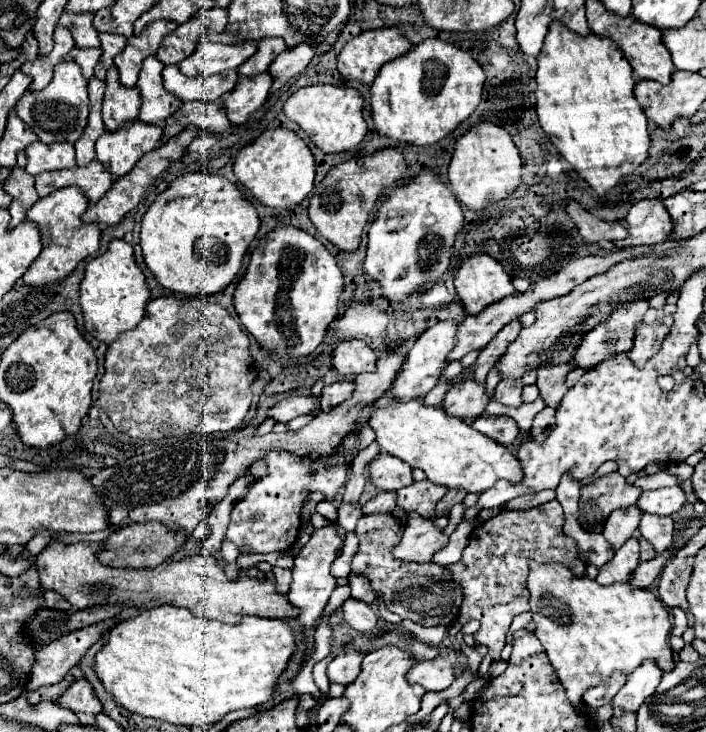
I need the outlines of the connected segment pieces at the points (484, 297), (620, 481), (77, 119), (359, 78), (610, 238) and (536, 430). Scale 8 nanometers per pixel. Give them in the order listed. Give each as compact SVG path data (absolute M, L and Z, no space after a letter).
M485 254L463 260L455 276L455 290L471 316L477 316L489 304L499 302L505 296L517 294L503 266Z
M619 472L605 474L581 486L579 524L589 532L601 532L607 516L617 508L637 504L641 488L629 484Z
M59 62L55 66L49 86L39 92L27 90L21 96L21 104L15 106L15 112L37 134L39 142L43 142L43 144L53 144L53 142L75 144L83 136L83 130L87 124L87 114L89 114L87 80L83 78L81 68L77 68L77 64L73 64L73 62Z
M397 28L367 30L367 32L363 32L363 34L355 36L353 40L349 40L349 42L343 46L341 54L337 56L337 70L339 70L339 74L341 74L345 80L349 80L349 82L359 82L359 84L367 84L367 86L369 86L369 84L373 84L373 80L375 80L375 76L379 74L379 70L381 70L383 64L387 64L387 62L391 62L391 60L395 60L395 58L407 54L409 50L411 50L409 40L407 40L403 34L399 34Z
M577 202L567 204L567 212L571 220L577 224L581 236L585 238L587 244L597 244L597 242L615 242L623 240L627 236L627 228L621 222L601 222L595 216L591 216L587 210L583 210Z
M547 406L533 420L533 428L531 428L533 440L543 440L545 442L549 438L549 432L553 430L553 424L555 424L555 408Z

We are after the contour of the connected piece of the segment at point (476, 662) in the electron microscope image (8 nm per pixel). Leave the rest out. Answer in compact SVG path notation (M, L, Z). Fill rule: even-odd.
M459 634L459 636L461 636L459 638L461 649L463 653L468 657L468 660L469 660L469 669L473 672L473 674L477 675L478 669L483 657L473 648L465 644L461 634Z

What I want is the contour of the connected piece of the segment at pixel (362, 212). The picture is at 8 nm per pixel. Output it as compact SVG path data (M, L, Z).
M392 146L380 149L371 156L351 158L331 168L321 184L317 184L309 202L309 218L317 228L317 234L343 252L355 252L361 242L361 232L369 220L369 212L379 200L379 194L385 188L396 186L407 170L408 165L402 153Z

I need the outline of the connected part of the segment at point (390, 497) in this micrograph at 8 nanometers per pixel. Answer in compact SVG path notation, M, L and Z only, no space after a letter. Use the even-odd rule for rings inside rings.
M381 492L379 496L375 496L373 500L369 500L367 504L363 504L363 514L389 514L395 508L395 492Z

